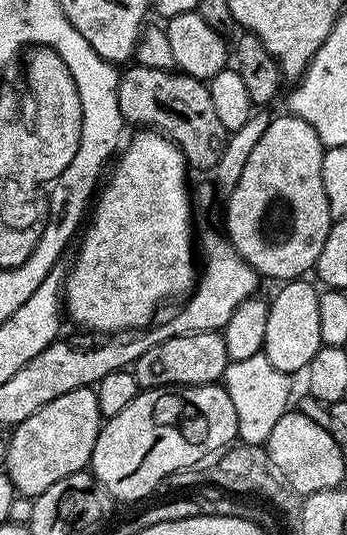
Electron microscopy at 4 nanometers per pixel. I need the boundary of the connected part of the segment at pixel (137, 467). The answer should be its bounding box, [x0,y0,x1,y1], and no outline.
[91,384,237,501]

